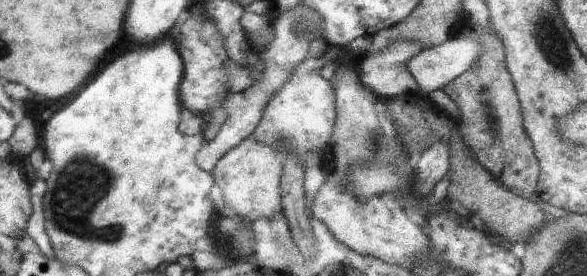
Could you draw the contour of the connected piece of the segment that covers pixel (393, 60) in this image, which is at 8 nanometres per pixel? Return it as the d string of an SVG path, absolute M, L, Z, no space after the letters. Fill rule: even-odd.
M395 41L381 53L361 57L358 77L366 88L385 98L418 91L416 79L407 71L407 59L421 50L423 47L417 41Z

